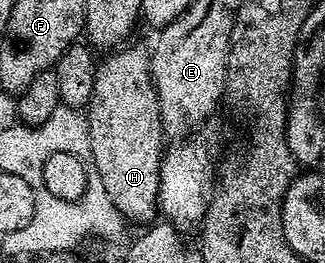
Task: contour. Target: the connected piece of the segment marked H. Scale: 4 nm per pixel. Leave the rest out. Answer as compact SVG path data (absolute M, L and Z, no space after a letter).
M130 43L110 51L105 61L97 64L95 90L87 105L90 152L88 159L92 171L101 180L103 190L111 198L114 208L130 225L149 226L158 219L161 198L161 161L166 151L166 133L163 131L157 91L153 89L153 75L149 69L150 49L141 44Z

